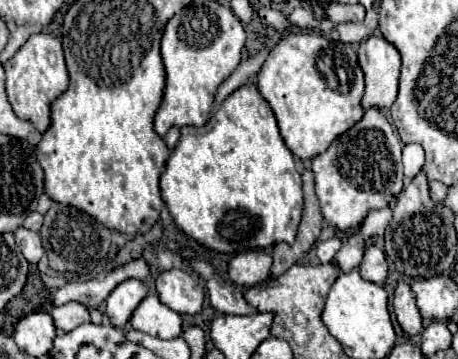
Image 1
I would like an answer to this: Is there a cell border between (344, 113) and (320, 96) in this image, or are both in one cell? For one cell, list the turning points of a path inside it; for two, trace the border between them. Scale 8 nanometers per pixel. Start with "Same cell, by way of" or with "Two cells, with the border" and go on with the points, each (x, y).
Same cell, by way of (338, 101)

